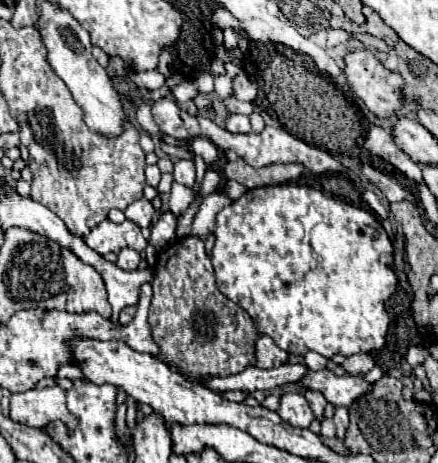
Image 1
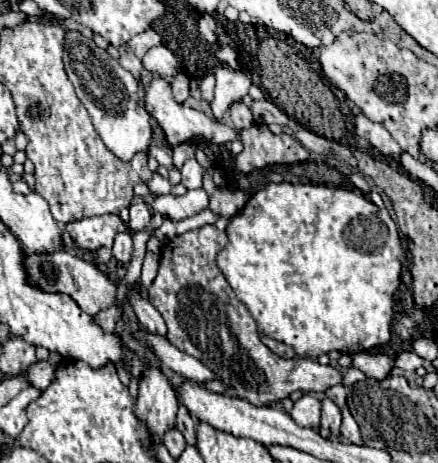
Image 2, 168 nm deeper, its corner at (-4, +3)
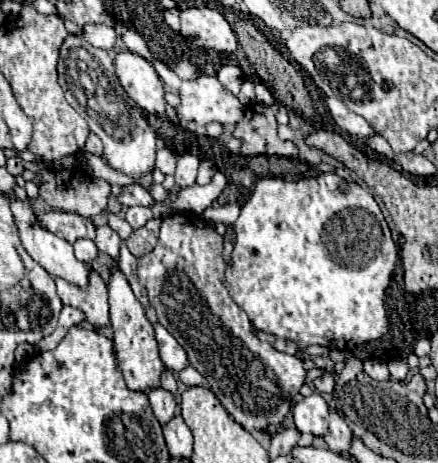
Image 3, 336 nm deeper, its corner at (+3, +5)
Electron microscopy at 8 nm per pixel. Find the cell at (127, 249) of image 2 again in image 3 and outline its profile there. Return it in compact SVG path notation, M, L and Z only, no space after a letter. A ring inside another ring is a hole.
M107 224L97 228L97 236L95 236L93 242L97 244L99 250L107 252L111 258L115 258L115 260L119 258L119 242L121 242L121 238L119 238L119 234L117 234L115 230L111 230Z

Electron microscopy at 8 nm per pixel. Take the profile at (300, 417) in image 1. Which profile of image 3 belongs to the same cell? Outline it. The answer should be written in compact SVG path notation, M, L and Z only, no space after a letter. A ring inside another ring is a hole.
M319 392L297 402L293 406L293 418L301 434L313 434L323 438L329 432L329 404Z

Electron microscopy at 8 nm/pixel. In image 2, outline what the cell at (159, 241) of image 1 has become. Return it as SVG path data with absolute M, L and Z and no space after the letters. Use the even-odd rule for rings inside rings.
M188 190L184 196L156 196L152 204L152 212L164 216L166 220L184 220L194 216L196 212L208 208L208 194L204 190Z

